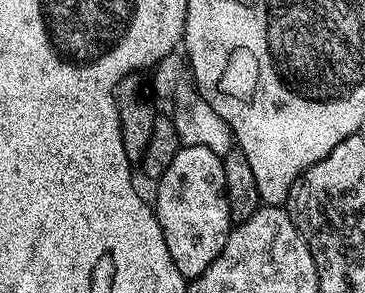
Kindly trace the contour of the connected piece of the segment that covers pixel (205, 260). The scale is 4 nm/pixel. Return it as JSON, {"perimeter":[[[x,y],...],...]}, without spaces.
{"perimeter":[[[182,145],[176,151],[172,163],[168,163],[164,175],[157,178],[156,185],[158,194],[152,197],[152,204],[160,223],[160,231],[164,235],[164,243],[168,243],[168,255],[172,255],[172,263],[176,263],[176,271],[180,271],[182,277],[199,277],[216,259],[216,255],[220,255],[232,228],[228,199],[224,191],[222,158],[219,154],[208,151],[208,147]]]}

